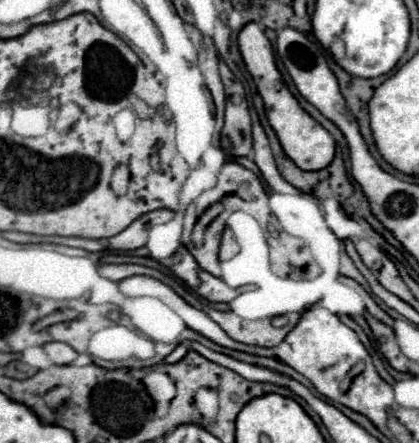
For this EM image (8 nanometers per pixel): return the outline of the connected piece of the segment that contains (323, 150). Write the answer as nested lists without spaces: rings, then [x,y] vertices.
[[[250,22],[242,28],[240,36],[238,36],[238,44],[240,44],[240,52],[242,52],[242,58],[244,58],[244,64],[248,68],[248,72],[252,74],[256,86],[258,86],[258,92],[264,100],[264,106],[266,106],[266,116],[268,116],[268,122],[270,126],[274,128],[284,152],[288,154],[288,158],[300,166],[302,170],[322,170],[326,168],[332,158],[334,158],[334,152],[336,152],[336,144],[334,144],[334,138],[330,136],[328,130],[324,130],[300,104],[298,100],[292,96],[292,92],[284,86],[282,82],[282,74],[276,66],[276,58],[274,58],[274,52],[272,52],[272,44],[270,40],[266,38],[264,30],[260,28],[260,24],[256,22]]]

